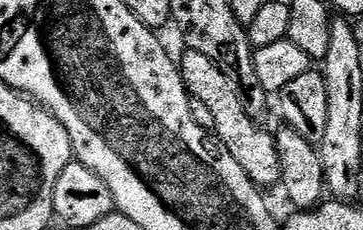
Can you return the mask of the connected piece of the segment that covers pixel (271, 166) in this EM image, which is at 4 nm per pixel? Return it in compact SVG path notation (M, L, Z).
M186 49L183 54L182 61L180 57L177 66L182 73L184 87L190 92L193 100L204 103L204 107L208 107L214 124L213 136L225 147L228 155L232 155L232 159L236 159L236 163L244 167L244 175L248 175L248 179L252 179L254 185L277 186L282 180L282 172L280 151L276 151L274 133L271 130L261 129L258 126L259 122L248 115L240 99L238 85L232 83L232 79L228 79L228 75L224 75L224 71L220 71L220 67L216 67L216 63L208 59L208 55L191 49Z

